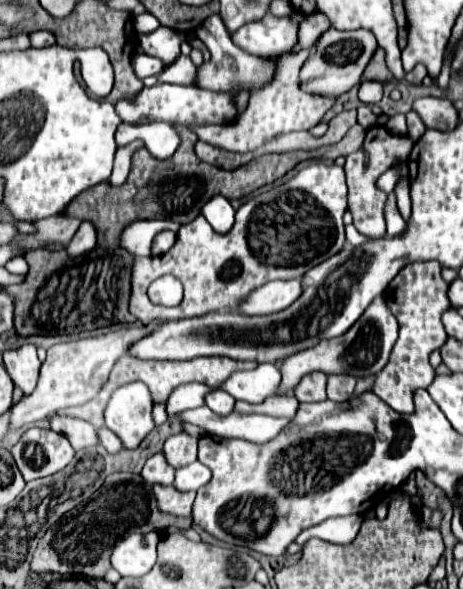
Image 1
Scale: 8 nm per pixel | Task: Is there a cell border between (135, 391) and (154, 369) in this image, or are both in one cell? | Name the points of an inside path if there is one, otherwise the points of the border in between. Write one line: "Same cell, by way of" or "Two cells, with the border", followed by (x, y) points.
Two cells, with the border (105, 427), (104, 410), (112, 394), (120, 386), (135, 381), (144, 382), (150, 389), (153, 403)

